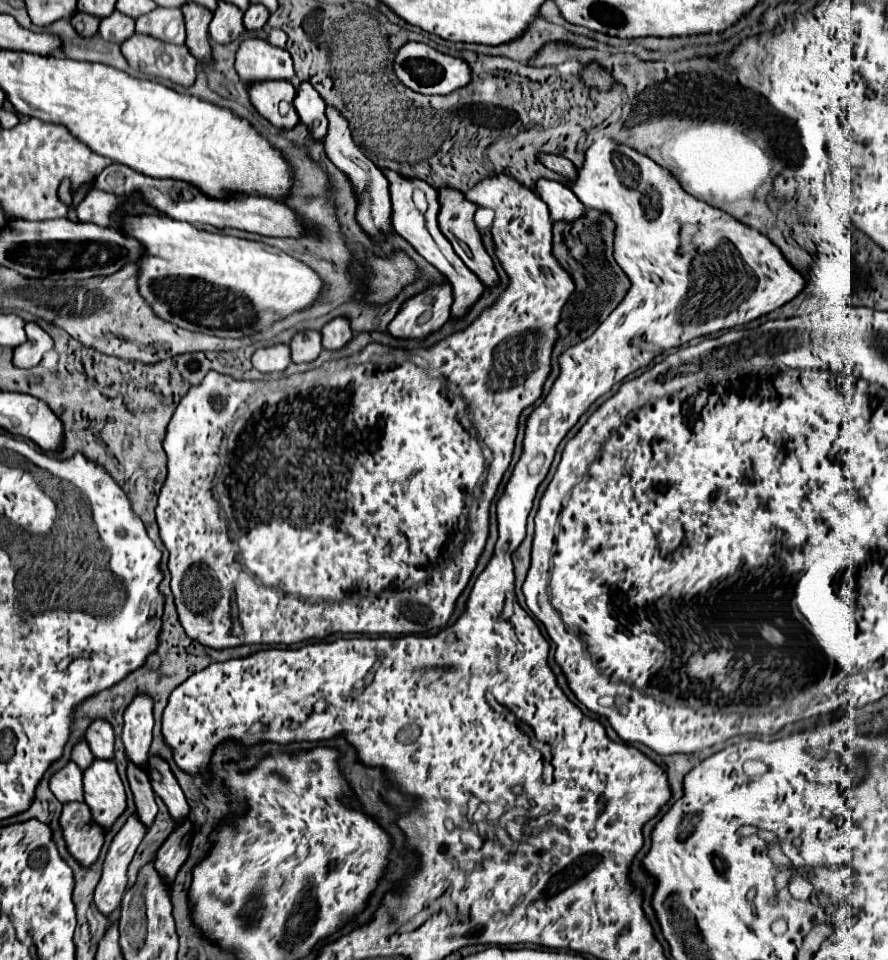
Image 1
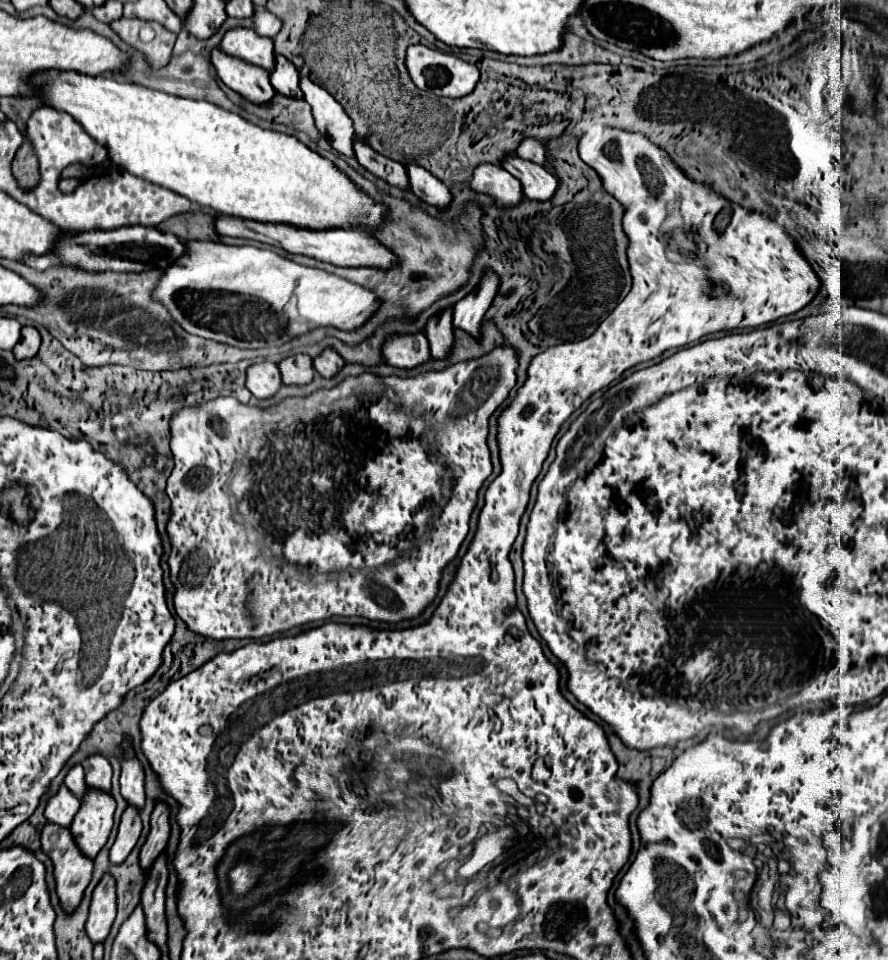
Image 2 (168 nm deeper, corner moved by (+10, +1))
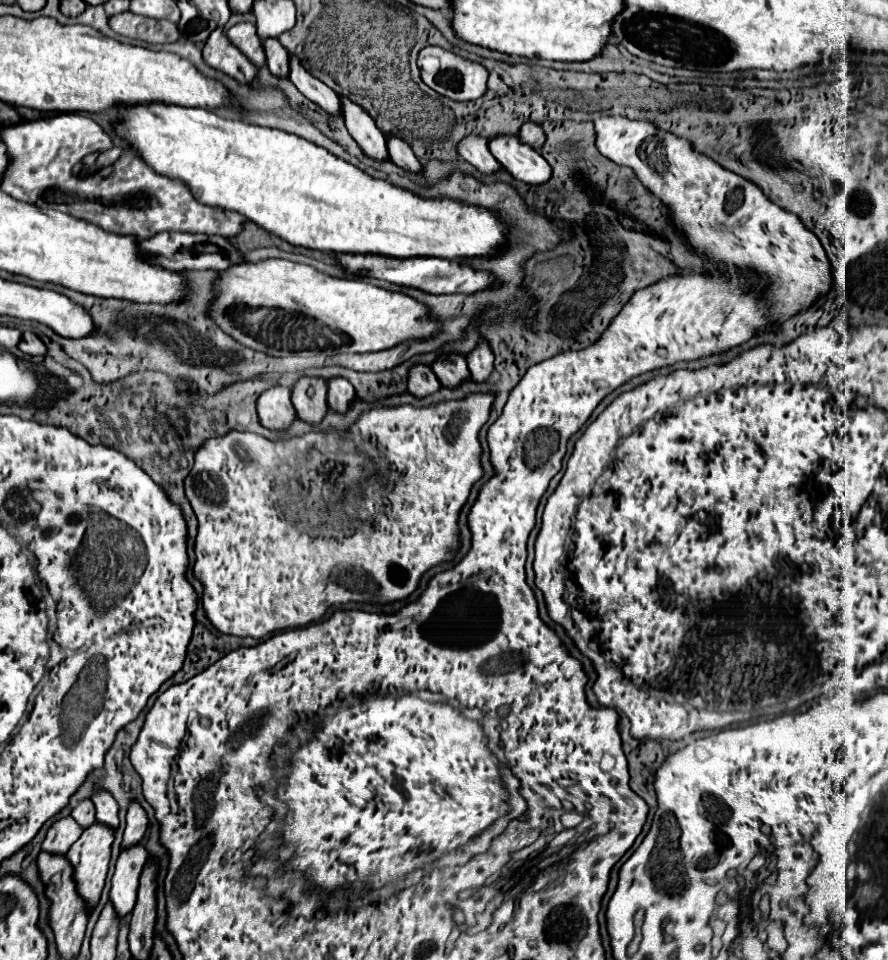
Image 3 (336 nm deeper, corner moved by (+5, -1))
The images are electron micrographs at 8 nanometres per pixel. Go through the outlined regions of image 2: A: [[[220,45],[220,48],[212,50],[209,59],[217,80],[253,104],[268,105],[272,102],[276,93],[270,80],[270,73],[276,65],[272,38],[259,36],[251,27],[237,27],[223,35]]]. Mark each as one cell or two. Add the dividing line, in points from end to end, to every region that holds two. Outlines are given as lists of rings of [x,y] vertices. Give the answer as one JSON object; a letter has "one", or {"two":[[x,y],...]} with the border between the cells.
{"A":{"two":[[219,48],[229,55],[239,57],[249,63],[262,67],[269,73]]}}

